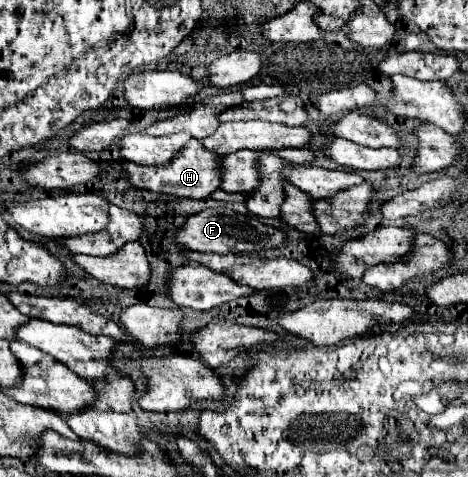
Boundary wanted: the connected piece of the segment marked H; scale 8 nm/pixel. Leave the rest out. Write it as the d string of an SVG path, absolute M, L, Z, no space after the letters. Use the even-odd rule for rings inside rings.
M190 138L176 156L168 164L162 166L140 166L132 164L128 160L122 160L122 172L126 180L138 188L138 190L150 190L150 192L160 192L160 194L172 194L178 198L196 198L196 200L206 200L214 190L220 186L220 172L216 172L216 160L218 156L214 152L208 152L206 148L200 148L200 142L196 138Z

